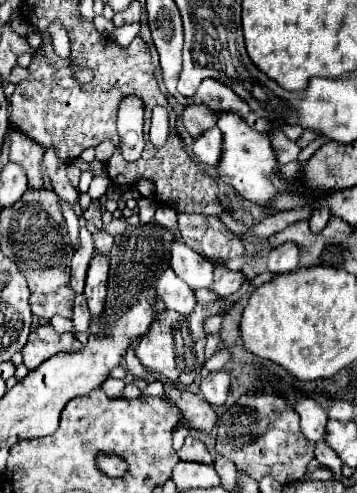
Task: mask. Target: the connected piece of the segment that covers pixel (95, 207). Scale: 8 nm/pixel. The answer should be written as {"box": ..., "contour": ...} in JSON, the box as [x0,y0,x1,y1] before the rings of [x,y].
{"box":[83,201,103,229],"contour":[[[91,201],[89,209],[83,213],[83,217],[87,221],[91,221],[97,229],[103,229],[103,223],[101,223],[101,203],[99,201]]]}

